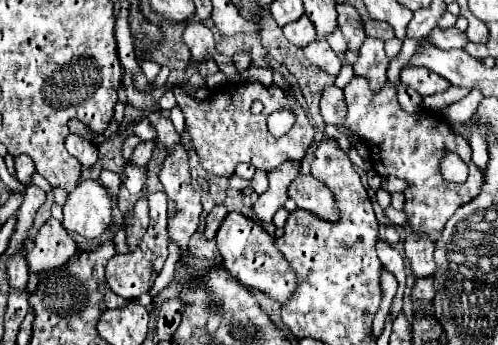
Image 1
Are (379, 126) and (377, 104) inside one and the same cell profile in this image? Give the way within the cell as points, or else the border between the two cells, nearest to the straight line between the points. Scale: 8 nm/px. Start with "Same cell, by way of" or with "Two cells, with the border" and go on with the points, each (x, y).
Same cell, by way of (381, 115)

